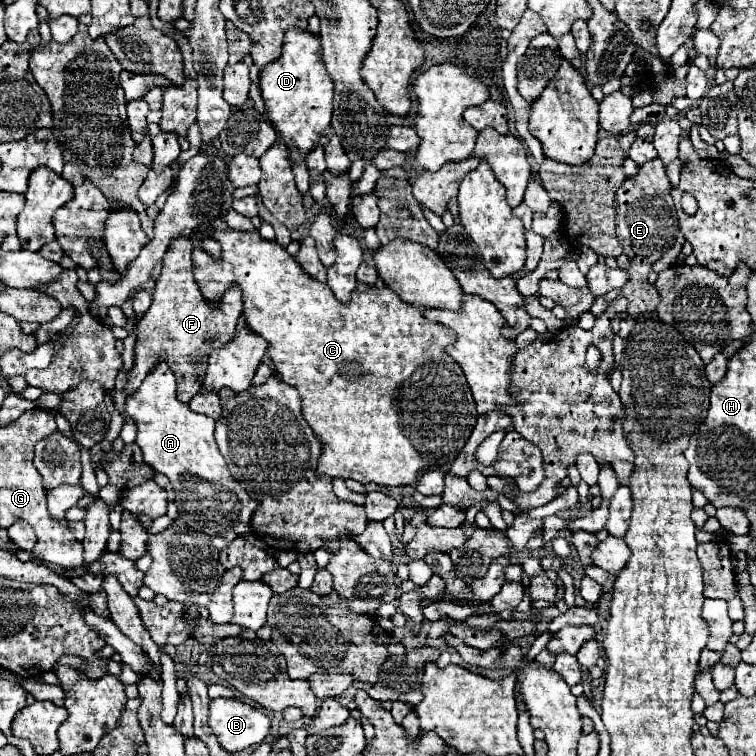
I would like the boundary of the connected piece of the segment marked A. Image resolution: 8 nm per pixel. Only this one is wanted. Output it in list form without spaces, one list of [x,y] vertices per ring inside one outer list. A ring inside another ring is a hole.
[[[159,363],[141,383],[141,387],[127,399],[125,411],[137,423],[137,445],[143,451],[143,461],[163,473],[173,489],[175,503],[179,507],[179,519],[193,527],[211,527],[215,531],[203,531],[207,535],[219,535],[235,539],[251,535],[251,517],[259,503],[233,479],[213,439],[215,421],[211,417],[193,413],[187,405],[177,401],[175,377],[167,363]]]

